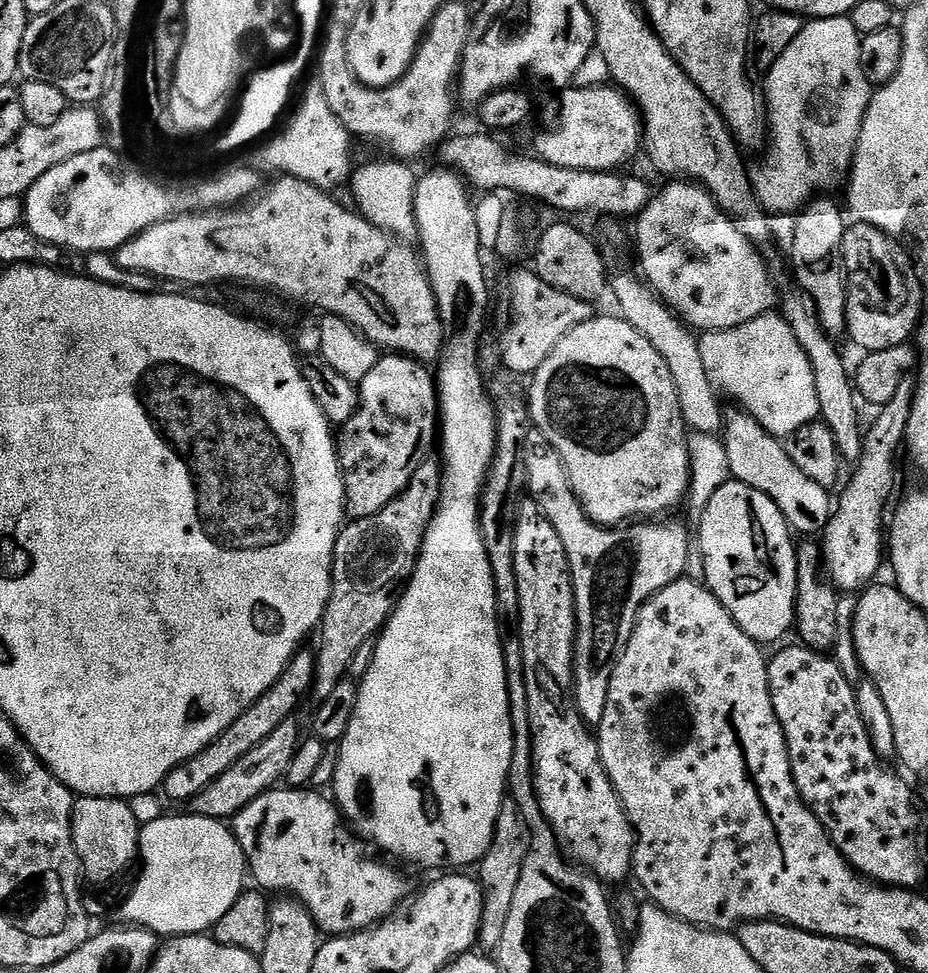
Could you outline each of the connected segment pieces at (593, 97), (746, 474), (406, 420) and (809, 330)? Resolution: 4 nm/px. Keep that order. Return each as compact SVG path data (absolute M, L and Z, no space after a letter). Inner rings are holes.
M615 86L599 88L567 87L555 93L556 97L544 108L540 116L540 129L536 132L535 155L547 164L570 170L611 172L623 169L627 160L632 160L642 148L642 121L631 99Z
M730 411L723 417L722 441L728 458L733 480L750 486L754 490L762 490L762 494L769 496L784 515L788 527L793 533L805 532L805 537L823 533L828 521L834 515L834 496L829 489L818 486L818 482L806 478L798 466L784 449L783 443L771 432L767 432L755 418L746 411Z
M384 354L358 384L358 410L354 418L343 424L338 432L340 477L344 480L344 510L349 521L370 518L390 506L390 502L394 502L394 498L398 498L398 494L408 488L414 470L429 455L428 447L431 444L433 447L438 436L438 397L433 373L428 373L427 366L427 363L411 356Z
M796 290L793 296L783 297L782 308L784 312L782 318L794 330L794 338L806 350L810 358L810 366L816 375L816 389L818 390L818 400L820 402L820 416L823 423L828 425L828 429L834 434L838 442L840 455L845 461L859 461L864 454L865 433L860 432L860 408L858 403L858 393L854 383L853 373L848 372L844 365L844 360L840 357L840 352L836 349L837 341L828 335L828 331L822 326L822 322L816 313L814 302L809 298L808 293L803 290Z

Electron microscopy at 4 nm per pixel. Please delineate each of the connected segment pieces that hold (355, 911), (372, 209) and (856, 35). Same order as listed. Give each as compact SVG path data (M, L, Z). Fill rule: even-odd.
M277 786L254 798L250 806L233 816L230 827L240 844L251 879L253 876L265 893L280 892L276 894L287 894L299 900L314 918L316 927L329 937L367 932L369 928L389 919L405 903L407 882L390 865L379 864L376 860L364 860L364 852L360 849L361 841L341 816L335 803L319 791Z
M384 158L388 160L372 160L369 164L358 167L351 173L350 187L356 198L355 207L365 220L374 226L383 228L393 236L412 238L417 235L416 211L416 181L417 173L412 173L407 163L399 158Z
M847 15L809 19L798 38L786 46L786 54L779 56L774 66L767 69L766 76L766 124L770 129L770 143L764 164L758 165L756 172L754 168L751 173L752 186L761 208L772 214L796 214L817 194L827 193L824 192L827 188L836 188L840 183L843 185L852 171L864 116L868 113L868 103L874 91L864 58L862 34Z

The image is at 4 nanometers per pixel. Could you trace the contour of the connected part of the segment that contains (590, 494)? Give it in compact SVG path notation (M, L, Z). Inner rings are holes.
M616 314L613 316L593 315L592 319L570 329L558 342L558 346L554 346L550 358L546 358L546 362L542 362L540 369L531 377L530 383L532 383L532 389L529 390L528 396L526 395L526 403L535 431L542 433L550 442L550 446L554 446L554 450L558 450L558 454L566 466L566 474L570 478L574 494L580 499L584 513L592 521L605 526L624 526L629 522L643 521L645 518L663 517L660 516L663 512L674 511L683 500L685 503L690 492L691 478L688 458L690 432L685 425L682 410L679 408L678 390L675 389L670 368L641 329L630 326L627 320Z

